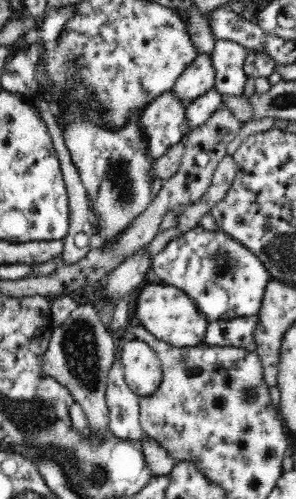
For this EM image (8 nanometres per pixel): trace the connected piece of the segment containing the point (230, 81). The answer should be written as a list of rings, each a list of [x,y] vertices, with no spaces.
[[[217,41],[212,51],[212,62],[216,70],[214,87],[229,97],[242,97],[246,91],[249,75],[244,70],[248,51],[234,41]]]

